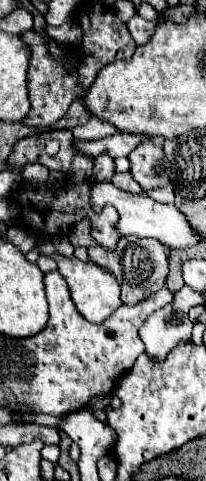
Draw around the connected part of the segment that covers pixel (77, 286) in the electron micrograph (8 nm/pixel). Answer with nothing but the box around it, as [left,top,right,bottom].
[40,241,120,324]

